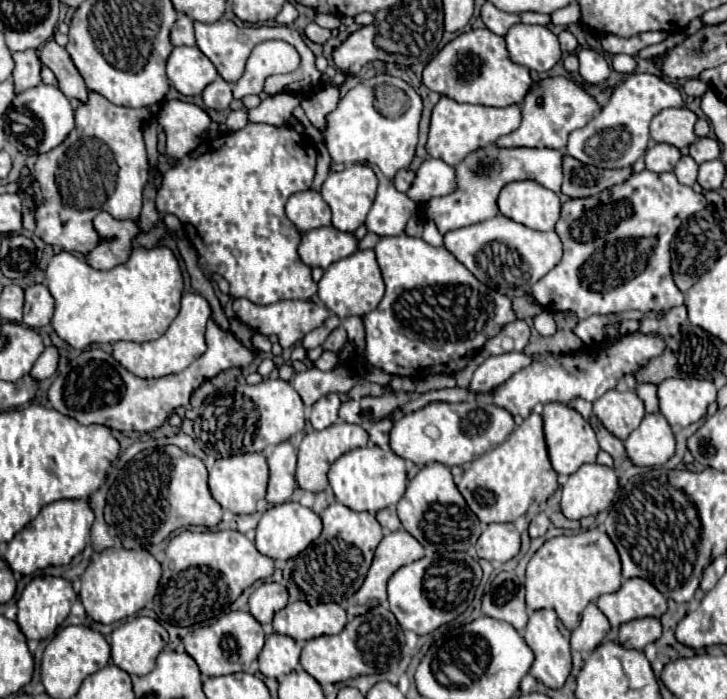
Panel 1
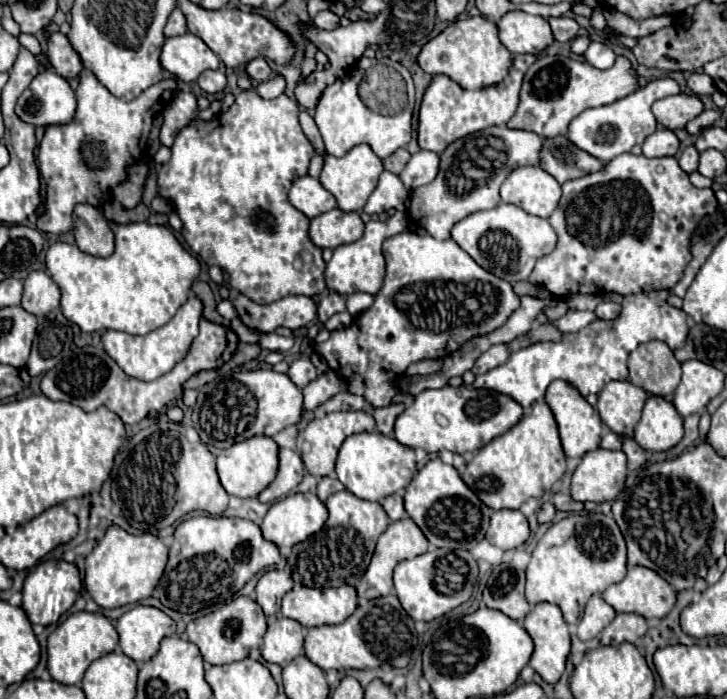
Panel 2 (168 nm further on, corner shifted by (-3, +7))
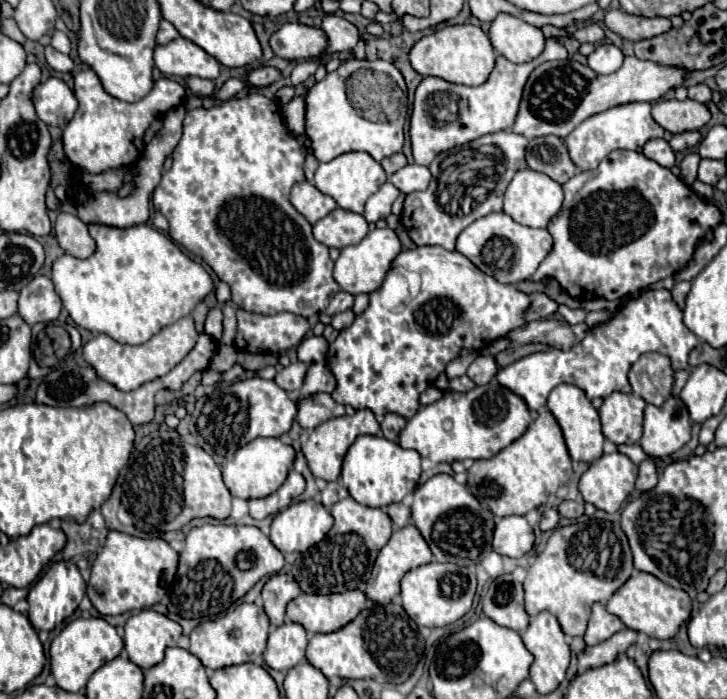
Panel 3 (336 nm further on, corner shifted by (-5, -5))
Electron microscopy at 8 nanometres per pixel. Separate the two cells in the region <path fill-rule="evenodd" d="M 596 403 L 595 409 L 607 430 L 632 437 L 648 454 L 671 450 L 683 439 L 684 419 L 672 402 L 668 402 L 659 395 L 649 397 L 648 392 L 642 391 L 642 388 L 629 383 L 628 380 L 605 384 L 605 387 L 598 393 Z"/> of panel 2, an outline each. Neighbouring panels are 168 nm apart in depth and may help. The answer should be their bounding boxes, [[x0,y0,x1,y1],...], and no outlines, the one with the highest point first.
[[595,380,648,437],[633,395,684,454]]

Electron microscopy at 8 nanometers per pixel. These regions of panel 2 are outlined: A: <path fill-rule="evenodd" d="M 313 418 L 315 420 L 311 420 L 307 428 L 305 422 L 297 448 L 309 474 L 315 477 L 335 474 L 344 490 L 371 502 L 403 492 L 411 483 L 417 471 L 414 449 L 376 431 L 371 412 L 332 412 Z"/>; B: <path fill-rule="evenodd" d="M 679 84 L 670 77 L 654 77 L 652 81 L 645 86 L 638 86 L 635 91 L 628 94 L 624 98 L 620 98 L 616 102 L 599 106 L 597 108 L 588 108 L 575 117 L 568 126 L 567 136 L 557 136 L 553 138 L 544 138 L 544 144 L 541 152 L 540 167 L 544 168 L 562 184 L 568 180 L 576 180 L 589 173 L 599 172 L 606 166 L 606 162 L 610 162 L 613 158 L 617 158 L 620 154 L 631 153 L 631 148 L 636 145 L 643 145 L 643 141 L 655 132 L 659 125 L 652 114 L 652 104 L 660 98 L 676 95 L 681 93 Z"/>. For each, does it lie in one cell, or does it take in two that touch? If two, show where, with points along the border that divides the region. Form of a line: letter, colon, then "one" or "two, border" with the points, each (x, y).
A: two, border (375, 431), (353, 433), (340, 445), (335, 458), (335, 469), (333, 471), (335, 473)
B: two, border (567, 135), (578, 147), (605, 163)

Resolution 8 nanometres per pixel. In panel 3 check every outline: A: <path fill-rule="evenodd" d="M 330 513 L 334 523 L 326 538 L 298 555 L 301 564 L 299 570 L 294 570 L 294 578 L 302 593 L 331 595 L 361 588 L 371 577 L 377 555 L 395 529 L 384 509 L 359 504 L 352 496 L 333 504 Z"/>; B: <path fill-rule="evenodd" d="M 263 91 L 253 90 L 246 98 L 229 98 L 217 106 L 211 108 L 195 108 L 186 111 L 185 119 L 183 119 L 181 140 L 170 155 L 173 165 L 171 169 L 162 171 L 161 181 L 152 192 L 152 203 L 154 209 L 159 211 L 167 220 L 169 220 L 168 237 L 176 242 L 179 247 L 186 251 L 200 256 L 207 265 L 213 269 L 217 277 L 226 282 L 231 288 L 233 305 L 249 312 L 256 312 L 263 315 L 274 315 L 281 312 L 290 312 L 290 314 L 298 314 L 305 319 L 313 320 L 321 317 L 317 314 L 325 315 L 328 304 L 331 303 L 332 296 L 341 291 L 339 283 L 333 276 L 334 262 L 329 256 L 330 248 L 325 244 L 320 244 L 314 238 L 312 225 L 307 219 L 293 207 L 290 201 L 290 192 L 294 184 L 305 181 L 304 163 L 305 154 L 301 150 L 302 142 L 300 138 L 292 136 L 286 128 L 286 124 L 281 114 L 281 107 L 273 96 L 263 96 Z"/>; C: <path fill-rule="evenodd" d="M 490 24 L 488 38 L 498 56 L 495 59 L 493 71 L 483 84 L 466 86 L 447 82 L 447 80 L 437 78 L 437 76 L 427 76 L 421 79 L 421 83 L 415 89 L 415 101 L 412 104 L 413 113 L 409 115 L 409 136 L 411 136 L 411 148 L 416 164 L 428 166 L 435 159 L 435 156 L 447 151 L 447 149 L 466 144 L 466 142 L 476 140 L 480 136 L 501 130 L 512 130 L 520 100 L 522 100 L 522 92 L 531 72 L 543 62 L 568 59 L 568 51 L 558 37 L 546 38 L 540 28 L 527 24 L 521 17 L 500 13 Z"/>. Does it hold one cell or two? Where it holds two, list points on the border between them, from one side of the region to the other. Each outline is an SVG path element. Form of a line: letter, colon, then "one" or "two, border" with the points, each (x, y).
A: one
B: one
C: two, border (546, 38), (542, 50), (529, 61), (517, 63), (510, 61), (503, 55), (498, 55)

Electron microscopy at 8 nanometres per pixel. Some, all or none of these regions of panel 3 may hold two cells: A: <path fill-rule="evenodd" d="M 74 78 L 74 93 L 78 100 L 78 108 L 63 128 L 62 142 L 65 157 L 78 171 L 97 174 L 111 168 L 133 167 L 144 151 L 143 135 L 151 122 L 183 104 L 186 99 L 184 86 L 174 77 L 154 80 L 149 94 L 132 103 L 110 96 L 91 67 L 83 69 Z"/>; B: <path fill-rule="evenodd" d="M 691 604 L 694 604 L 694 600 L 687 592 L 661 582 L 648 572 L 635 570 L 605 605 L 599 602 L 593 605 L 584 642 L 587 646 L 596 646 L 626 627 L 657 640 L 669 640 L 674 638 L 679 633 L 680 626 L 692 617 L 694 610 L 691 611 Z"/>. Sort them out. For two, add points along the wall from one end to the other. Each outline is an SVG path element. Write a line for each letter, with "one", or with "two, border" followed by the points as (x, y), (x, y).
A: one
B: two, border (604, 605), (615, 615), (626, 626)

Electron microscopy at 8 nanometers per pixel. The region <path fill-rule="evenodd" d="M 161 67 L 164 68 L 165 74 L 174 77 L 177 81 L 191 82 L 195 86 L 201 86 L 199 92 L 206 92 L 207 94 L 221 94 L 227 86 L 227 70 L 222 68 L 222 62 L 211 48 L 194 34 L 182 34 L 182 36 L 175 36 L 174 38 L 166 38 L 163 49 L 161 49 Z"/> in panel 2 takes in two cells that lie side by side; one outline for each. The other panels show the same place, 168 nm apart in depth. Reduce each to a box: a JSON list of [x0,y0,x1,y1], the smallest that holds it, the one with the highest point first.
[[160,31,222,84],[195,68,227,94]]

